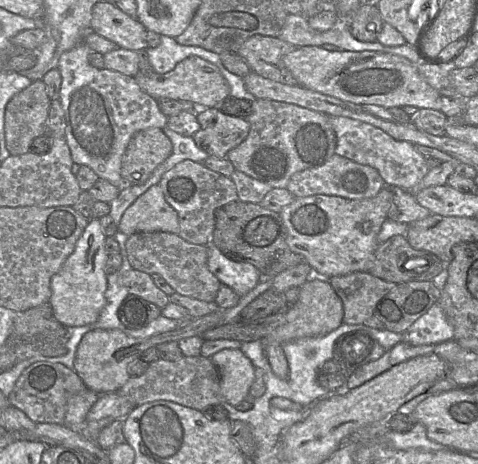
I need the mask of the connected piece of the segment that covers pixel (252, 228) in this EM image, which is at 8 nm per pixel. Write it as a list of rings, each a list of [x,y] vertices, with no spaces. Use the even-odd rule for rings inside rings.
[[[236,200],[218,208],[215,211],[215,227],[211,243],[227,257],[236,261],[248,262],[255,266],[261,275],[272,278],[304,261],[304,257],[292,251],[285,240],[285,226],[280,212],[264,208],[259,203]]]

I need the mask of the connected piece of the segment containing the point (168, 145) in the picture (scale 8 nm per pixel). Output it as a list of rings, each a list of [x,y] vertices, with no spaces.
[[[160,128],[136,132],[122,157],[121,176],[132,185],[145,183],[172,153],[172,143]]]

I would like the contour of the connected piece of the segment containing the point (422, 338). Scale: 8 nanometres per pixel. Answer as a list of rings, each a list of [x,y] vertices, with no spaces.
[[[438,301],[402,333],[402,342],[413,346],[438,344],[453,339],[453,327]]]

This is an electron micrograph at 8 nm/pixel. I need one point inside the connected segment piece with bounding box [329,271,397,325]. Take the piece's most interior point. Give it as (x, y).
(360, 291)

